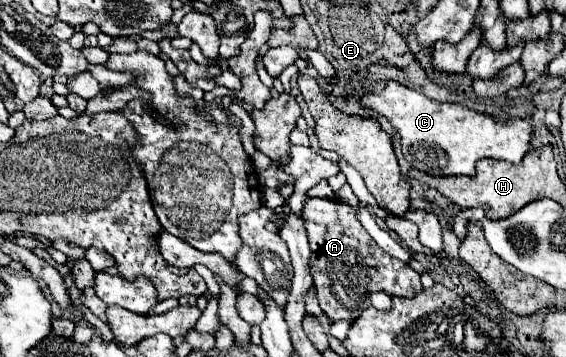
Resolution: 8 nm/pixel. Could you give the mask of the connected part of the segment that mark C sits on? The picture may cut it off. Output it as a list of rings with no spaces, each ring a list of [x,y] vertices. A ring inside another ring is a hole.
[[[389,81],[385,91],[379,95],[363,95],[363,107],[375,109],[385,115],[389,123],[401,135],[401,147],[405,159],[419,171],[429,175],[473,175],[475,163],[483,157],[505,159],[521,163],[529,153],[533,121],[531,117],[515,117],[509,121],[497,121],[491,115],[477,113],[459,103],[445,103],[425,97],[397,81]]]

